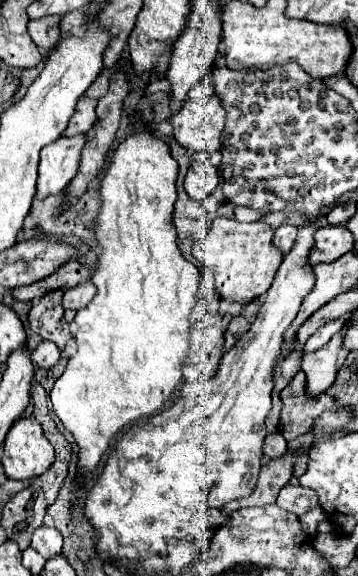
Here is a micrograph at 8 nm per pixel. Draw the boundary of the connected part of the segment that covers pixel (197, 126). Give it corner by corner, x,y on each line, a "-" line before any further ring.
216,95
198,101
184,101
180,111
170,117
172,137
186,149
198,153
216,153
220,133
226,123
224,107

